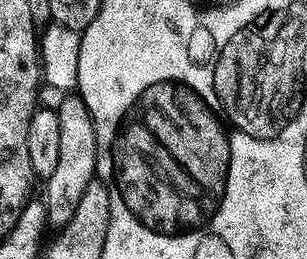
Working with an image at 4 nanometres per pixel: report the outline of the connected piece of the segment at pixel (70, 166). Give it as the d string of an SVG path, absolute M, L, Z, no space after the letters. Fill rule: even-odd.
M67 96L57 113L61 120L61 145L59 145L59 159L53 176L45 179L47 186L41 195L41 201L47 209L48 227L66 228L77 212L77 204L81 204L81 196L85 196L85 188L96 177L95 161L97 160L97 136L95 125L91 119L89 108L78 96Z

